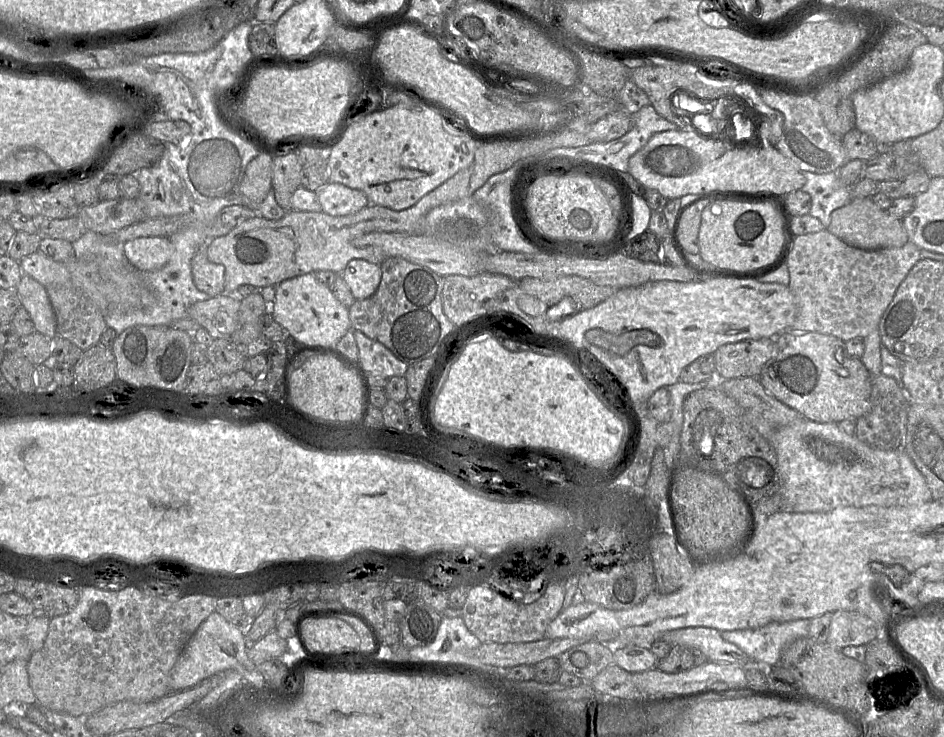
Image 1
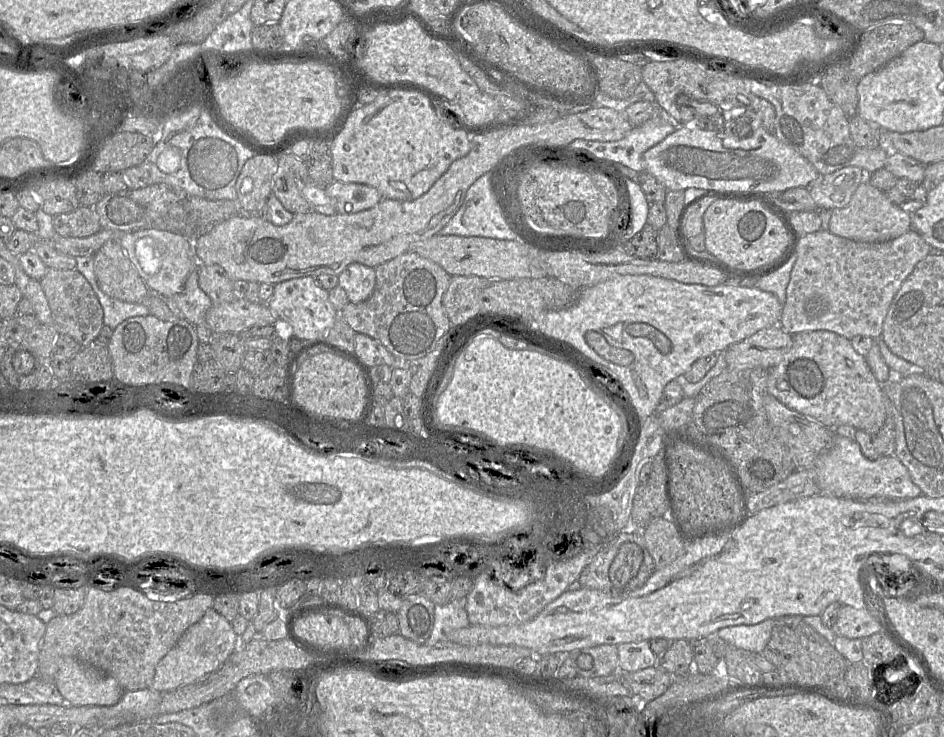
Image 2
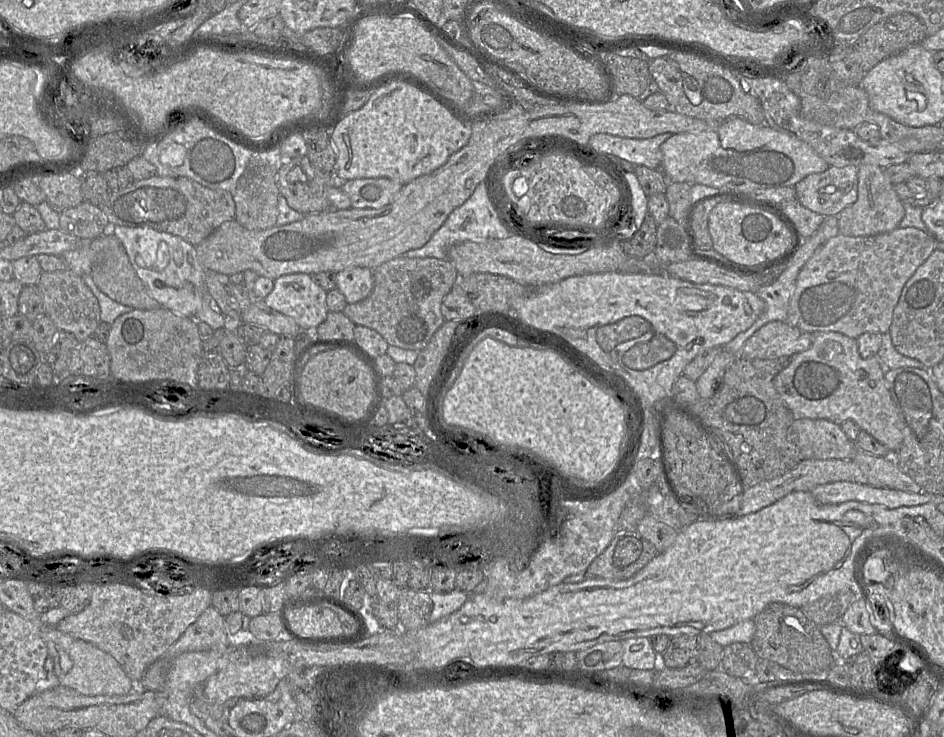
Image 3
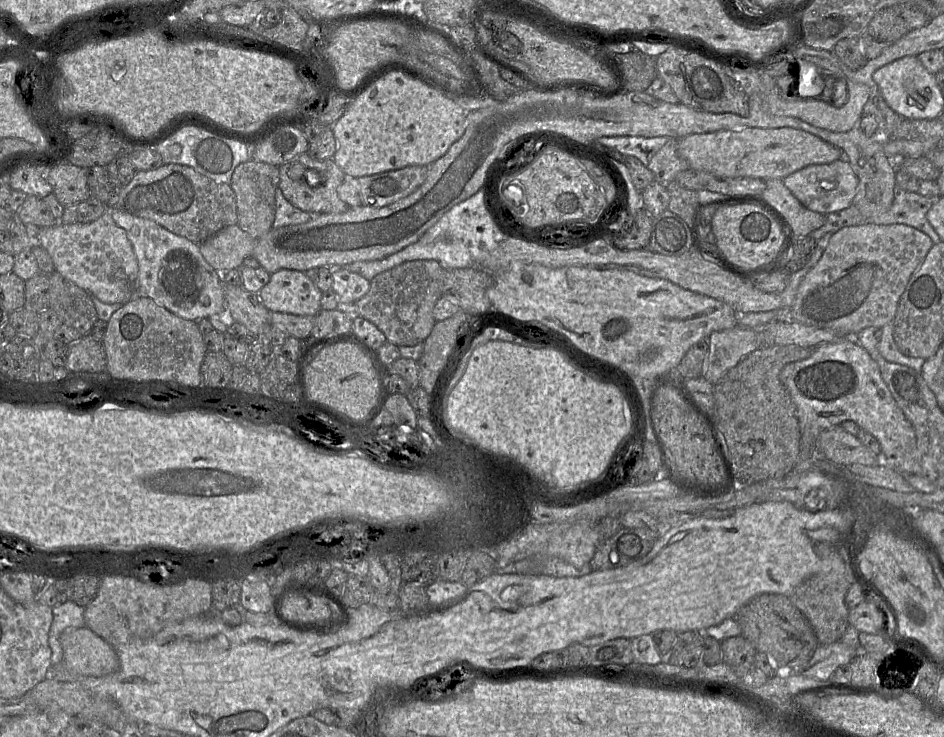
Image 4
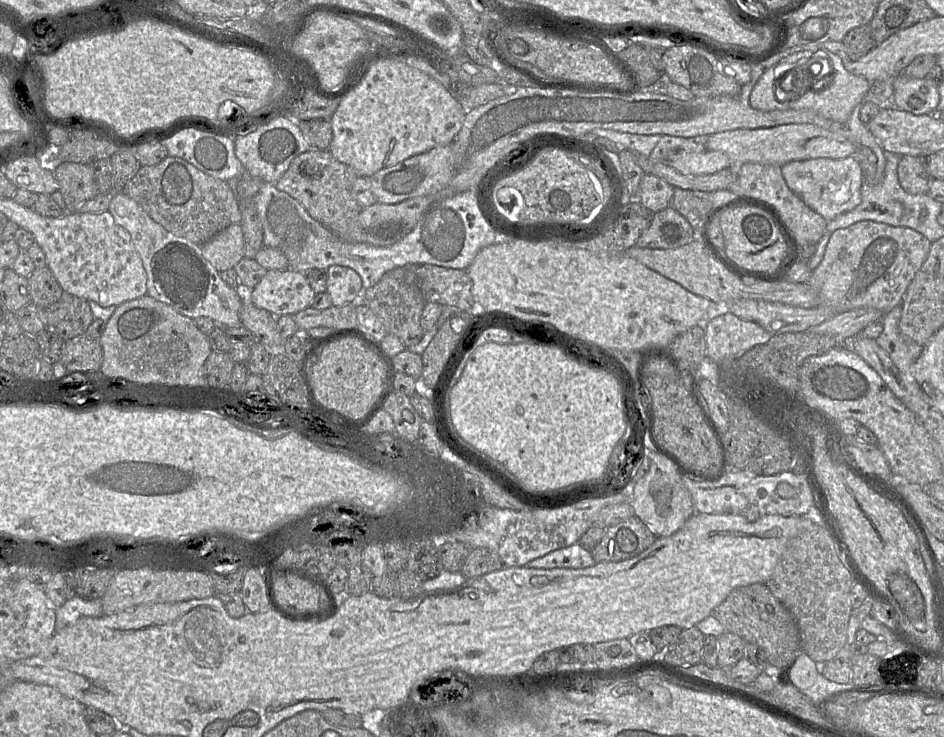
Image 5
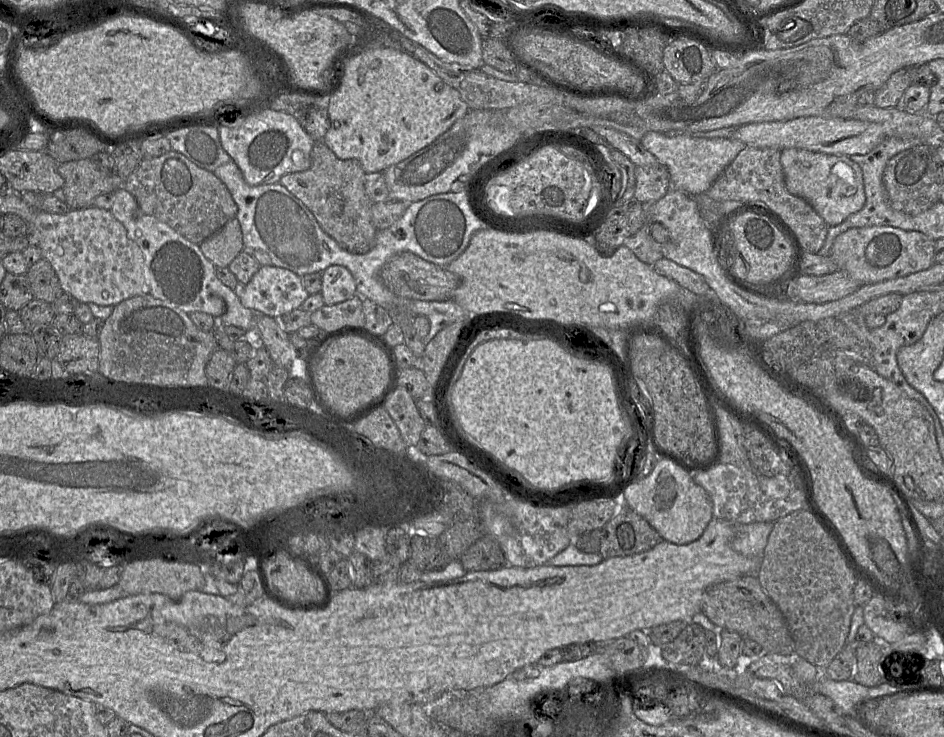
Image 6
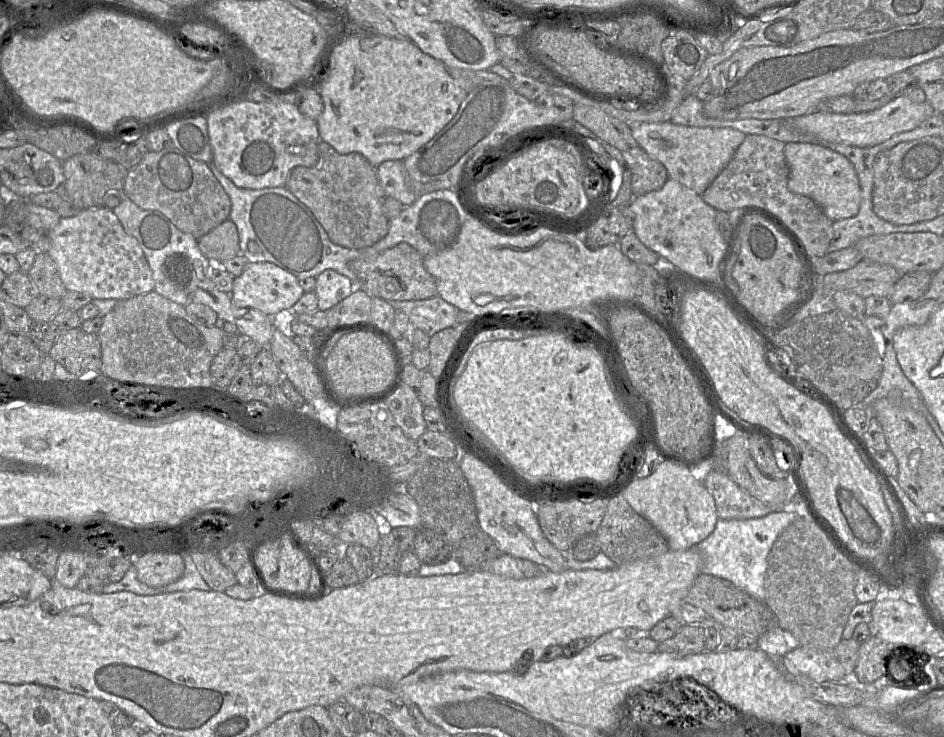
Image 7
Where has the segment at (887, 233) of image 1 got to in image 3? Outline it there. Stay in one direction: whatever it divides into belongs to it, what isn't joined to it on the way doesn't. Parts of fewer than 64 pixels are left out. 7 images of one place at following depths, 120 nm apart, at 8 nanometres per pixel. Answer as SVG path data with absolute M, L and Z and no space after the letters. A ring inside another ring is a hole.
M872 164L856 167L858 167L858 198L855 203L837 214L839 233L846 236L872 236L898 228L905 216L905 209L884 169Z

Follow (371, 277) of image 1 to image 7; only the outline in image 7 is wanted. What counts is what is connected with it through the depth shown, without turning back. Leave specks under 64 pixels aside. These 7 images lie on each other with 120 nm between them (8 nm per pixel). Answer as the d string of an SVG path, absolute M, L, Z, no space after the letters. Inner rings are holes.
M326 269L316 277L315 291L318 310L327 311L352 293L349 278L332 269Z

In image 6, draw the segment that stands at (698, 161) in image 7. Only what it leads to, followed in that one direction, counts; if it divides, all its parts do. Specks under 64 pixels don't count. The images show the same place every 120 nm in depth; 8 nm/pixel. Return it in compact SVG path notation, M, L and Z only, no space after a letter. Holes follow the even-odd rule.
M647 131L640 140L670 176L671 187L689 195L706 193L723 170L736 158L746 145L731 138L695 137L689 133L662 133Z

